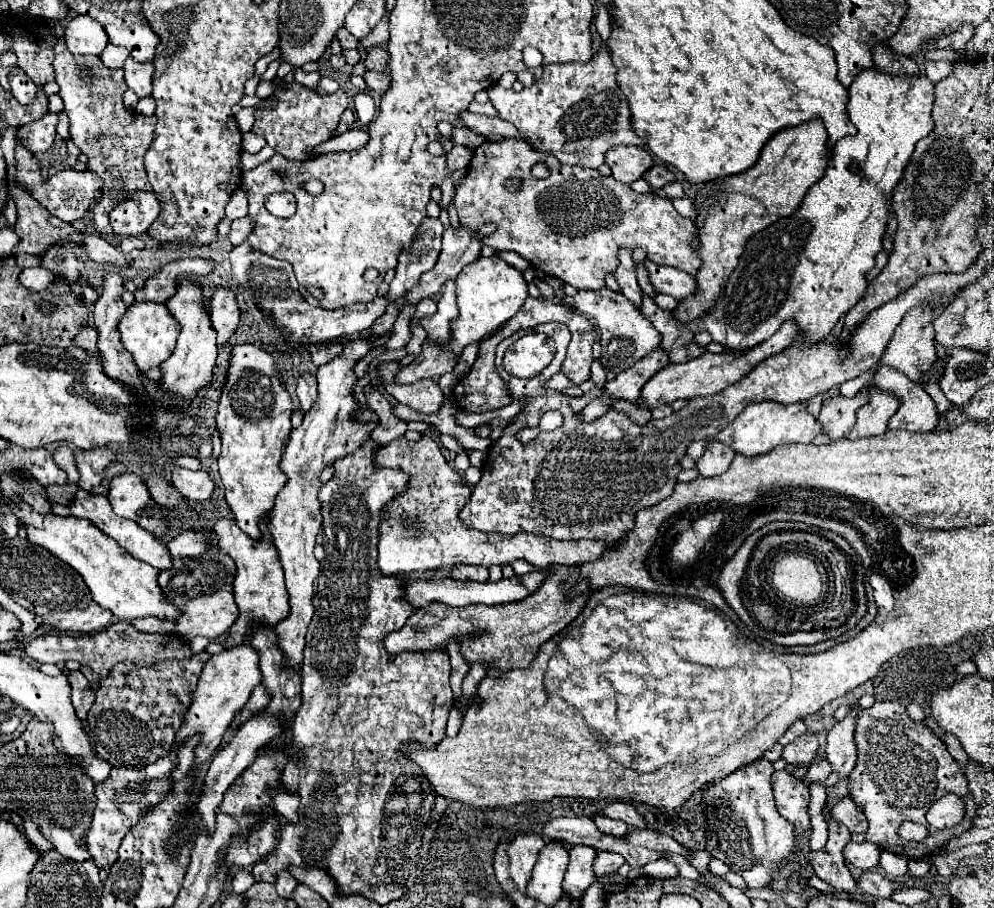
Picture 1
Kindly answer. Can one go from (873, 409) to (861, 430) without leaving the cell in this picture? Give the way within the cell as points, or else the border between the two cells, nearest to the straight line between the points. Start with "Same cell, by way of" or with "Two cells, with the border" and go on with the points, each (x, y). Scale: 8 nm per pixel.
Same cell, by way of (863, 418)

